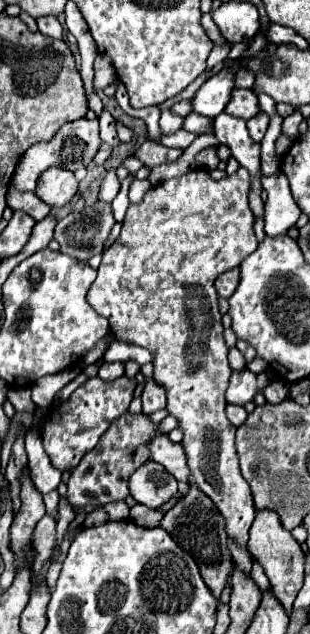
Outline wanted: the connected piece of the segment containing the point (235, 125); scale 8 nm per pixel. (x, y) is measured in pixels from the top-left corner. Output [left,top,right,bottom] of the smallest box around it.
[215,112,263,216]

